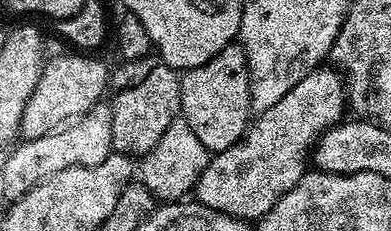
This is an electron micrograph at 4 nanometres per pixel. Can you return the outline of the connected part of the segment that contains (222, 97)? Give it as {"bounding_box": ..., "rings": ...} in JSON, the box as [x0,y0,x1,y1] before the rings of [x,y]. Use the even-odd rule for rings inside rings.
{"bounding_box":[179,44,251,152],"rings":[[[231,44],[216,52],[204,64],[185,71],[179,77],[181,121],[196,132],[200,144],[212,152],[232,148],[232,144],[241,142],[251,121],[250,109],[250,69],[246,63],[246,54],[241,45]]]}

